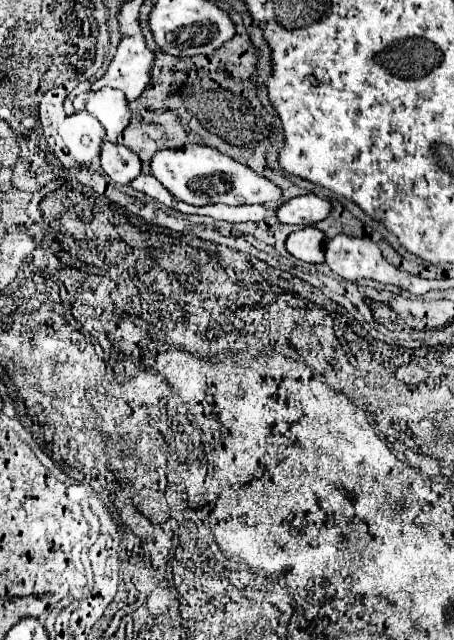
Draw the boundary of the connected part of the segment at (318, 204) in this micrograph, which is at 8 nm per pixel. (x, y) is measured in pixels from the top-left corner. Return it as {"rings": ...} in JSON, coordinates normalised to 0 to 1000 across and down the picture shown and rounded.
{"rings":[[[674,303],[674,306],[652,306],[626,322],[612,325],[608,338],[626,350],[665,350],[665,353],[687,353],[714,341],[722,341],[731,331],[731,319],[714,309],[700,309],[696,303]]]}

